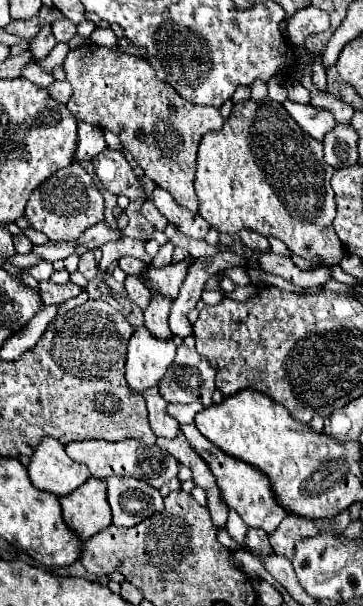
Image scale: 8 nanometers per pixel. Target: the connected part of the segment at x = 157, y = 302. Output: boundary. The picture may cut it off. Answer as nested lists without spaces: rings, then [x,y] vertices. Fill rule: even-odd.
[[[152,291],[152,301],[148,309],[144,311],[144,327],[150,329],[150,333],[158,339],[172,339],[174,333],[168,327],[168,313],[172,307],[172,299],[158,295],[158,291]]]

